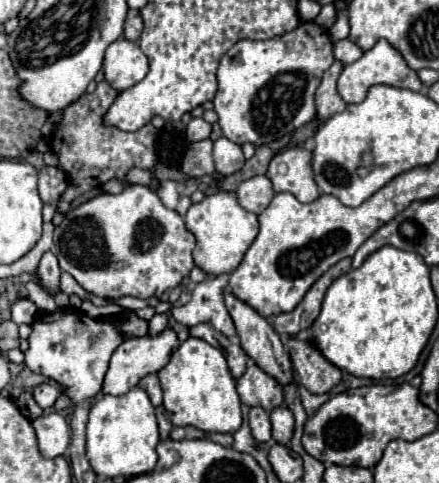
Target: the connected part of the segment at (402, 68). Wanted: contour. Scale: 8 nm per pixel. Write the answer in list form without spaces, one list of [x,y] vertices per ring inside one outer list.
[[[377,41],[373,45],[373,49],[369,49],[361,55],[361,59],[357,59],[351,65],[345,65],[339,75],[339,81],[337,81],[337,91],[345,103],[361,103],[367,95],[367,89],[377,83],[391,85],[391,87],[403,87],[403,89],[411,89],[411,91],[419,91],[423,87],[417,73],[413,69],[409,69],[409,65],[405,65],[405,59],[401,57],[401,53],[397,53],[397,49],[393,49],[389,45],[389,41]]]

